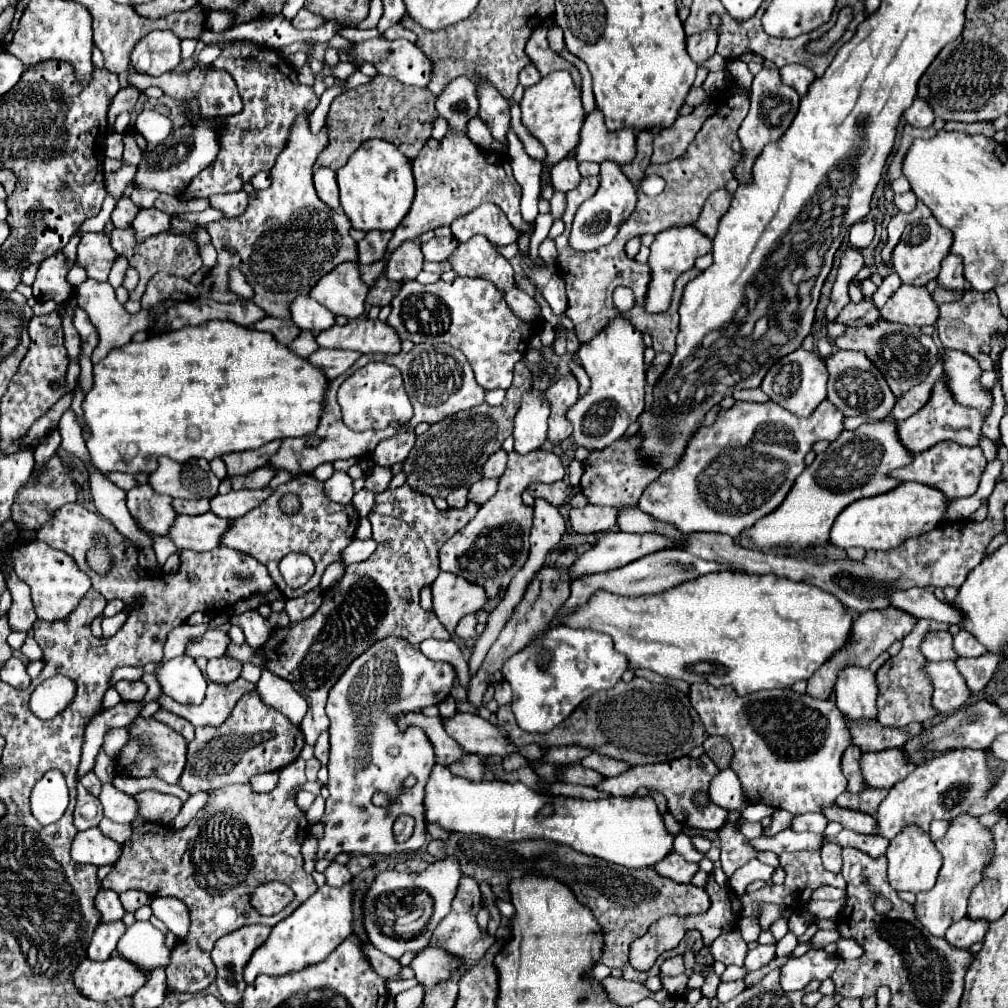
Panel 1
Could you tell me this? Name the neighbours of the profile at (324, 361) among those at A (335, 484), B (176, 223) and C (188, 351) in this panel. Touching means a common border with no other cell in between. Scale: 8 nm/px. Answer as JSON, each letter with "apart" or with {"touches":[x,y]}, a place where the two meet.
{"A":"apart","B":"apart","C":{"touches":[318,367]}}

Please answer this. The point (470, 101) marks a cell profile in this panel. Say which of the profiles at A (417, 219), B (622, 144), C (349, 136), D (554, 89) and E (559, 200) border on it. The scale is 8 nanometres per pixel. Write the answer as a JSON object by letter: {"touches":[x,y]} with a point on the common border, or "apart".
{"A":{"touches":[457,130]},"B":"apart","C":{"touches":[435,107]},"D":"apart","E":"apart"}

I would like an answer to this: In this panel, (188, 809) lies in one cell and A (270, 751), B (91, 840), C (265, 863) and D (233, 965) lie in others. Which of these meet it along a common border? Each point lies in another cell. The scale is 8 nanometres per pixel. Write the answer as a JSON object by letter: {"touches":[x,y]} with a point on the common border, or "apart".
{"A":{"touches":[199,792]},"B":"apart","C":{"touches":[187,823]},"D":"apart"}

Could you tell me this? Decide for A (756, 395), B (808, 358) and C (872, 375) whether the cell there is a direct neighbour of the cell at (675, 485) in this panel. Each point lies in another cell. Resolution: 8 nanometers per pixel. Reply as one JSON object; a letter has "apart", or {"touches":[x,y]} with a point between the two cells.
{"A":{"touches":[752,401]},"B":{"touches":[793,412]},"C":{"touches":[836,406]}}

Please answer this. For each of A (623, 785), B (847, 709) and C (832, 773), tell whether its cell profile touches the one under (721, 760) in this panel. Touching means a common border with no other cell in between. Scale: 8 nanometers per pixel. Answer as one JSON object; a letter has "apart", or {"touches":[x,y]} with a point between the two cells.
{"A":{"touches":[713,761]},"B":"apart","C":{"touches":[729,742]}}

